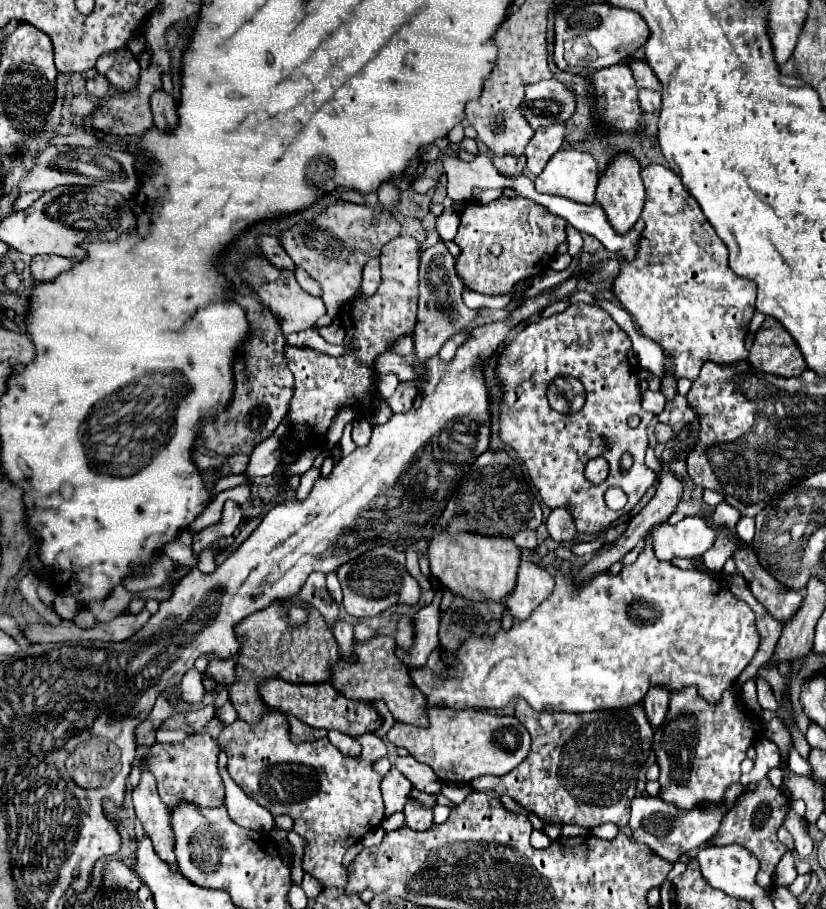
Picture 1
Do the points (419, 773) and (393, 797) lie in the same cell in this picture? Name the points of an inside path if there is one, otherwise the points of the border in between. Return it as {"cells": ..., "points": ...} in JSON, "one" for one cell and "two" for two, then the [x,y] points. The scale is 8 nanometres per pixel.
{"cells":"two","points":[[393,767],[396,768],[396,770],[399,770],[404,776],[406,776],[406,778],[408,778],[408,780],[410,780],[413,789]]}

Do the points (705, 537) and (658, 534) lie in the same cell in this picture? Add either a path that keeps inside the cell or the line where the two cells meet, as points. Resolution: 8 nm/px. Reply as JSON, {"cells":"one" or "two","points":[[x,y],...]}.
{"cells":"one","points":[[690,540]]}

